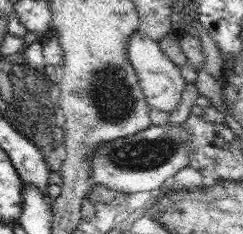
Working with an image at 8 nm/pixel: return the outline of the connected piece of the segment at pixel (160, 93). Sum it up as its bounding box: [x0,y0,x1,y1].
[127,29,187,113]

